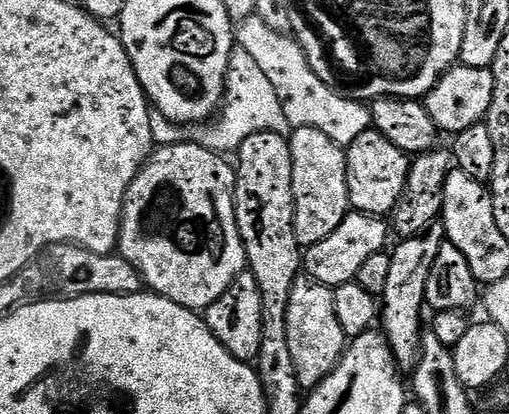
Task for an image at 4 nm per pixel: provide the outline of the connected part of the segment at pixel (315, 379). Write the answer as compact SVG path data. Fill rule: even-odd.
M307 275L297 278L291 287L291 303L287 303L287 347L291 347L291 359L295 359L296 375L302 390L314 389L341 362L347 338L335 315L333 290Z

